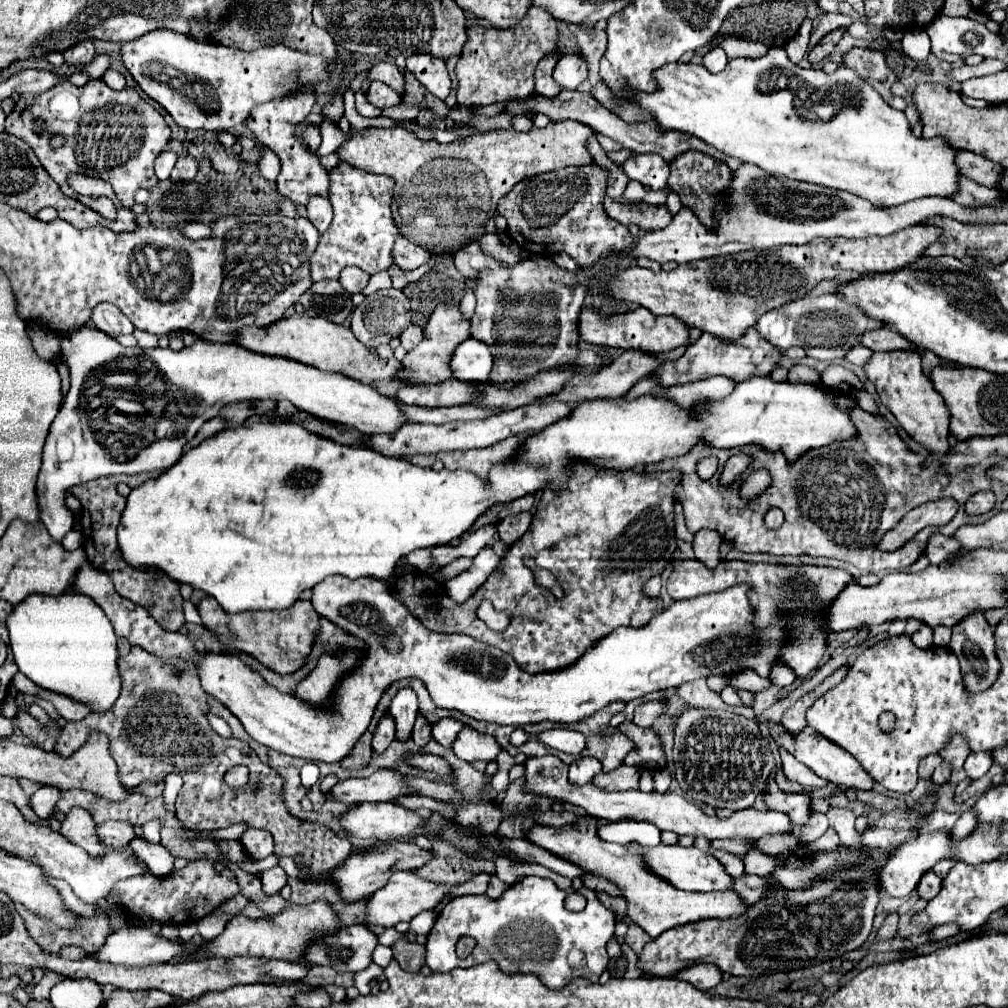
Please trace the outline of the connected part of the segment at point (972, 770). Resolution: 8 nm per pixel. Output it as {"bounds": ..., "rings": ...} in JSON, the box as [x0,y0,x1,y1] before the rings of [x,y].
{"bounds":[964,753,994,779],"rings":[[[970,753],[964,763],[964,769],[966,769],[968,777],[978,779],[984,773],[988,773],[988,769],[992,767],[992,761],[994,761],[992,753]]]}

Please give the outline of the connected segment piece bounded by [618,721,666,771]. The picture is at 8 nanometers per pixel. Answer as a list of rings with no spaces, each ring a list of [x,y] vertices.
[[[630,721],[622,723],[618,729],[636,743],[634,753],[626,757],[626,765],[638,765],[640,769],[650,769],[650,771],[660,771],[666,767],[666,755],[660,737],[654,729],[644,729]]]

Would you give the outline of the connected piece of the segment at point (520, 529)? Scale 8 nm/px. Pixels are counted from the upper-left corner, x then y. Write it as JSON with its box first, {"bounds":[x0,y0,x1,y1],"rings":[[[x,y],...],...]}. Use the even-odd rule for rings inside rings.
{"bounds":[496,513,532,547],"rings":[[[530,513],[508,515],[508,517],[504,517],[502,521],[498,521],[496,529],[498,529],[500,541],[502,541],[506,547],[512,547],[512,545],[528,531],[530,521],[532,521],[532,515],[530,515]]]}

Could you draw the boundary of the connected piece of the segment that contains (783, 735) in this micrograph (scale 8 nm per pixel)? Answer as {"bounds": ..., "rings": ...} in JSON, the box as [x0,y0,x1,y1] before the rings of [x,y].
{"bounds":[766,723,874,791],"rings":[[[766,723],[768,729],[770,729],[770,737],[776,741],[778,747],[784,747],[786,751],[790,751],[800,763],[804,763],[806,767],[810,767],[816,775],[828,779],[830,783],[836,783],[836,785],[846,785],[850,789],[860,789],[860,791],[870,791],[872,785],[874,785],[874,779],[870,777],[870,773],[866,773],[862,769],[862,765],[858,765],[858,761],[854,761],[854,757],[850,757],[850,753],[846,753],[842,747],[834,745],[832,741],[828,741],[826,737],[818,735],[812,727],[806,727],[802,733],[792,735],[788,733],[780,723]]]}

